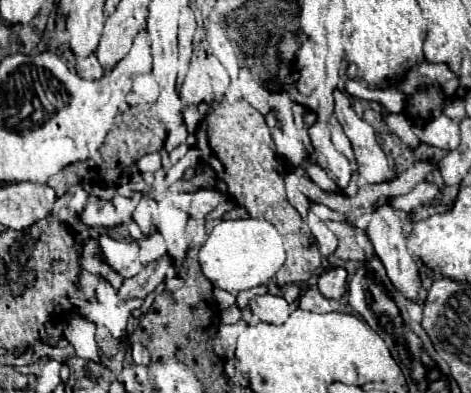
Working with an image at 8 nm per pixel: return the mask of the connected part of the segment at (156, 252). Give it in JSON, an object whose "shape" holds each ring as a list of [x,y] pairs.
{"shape":[[[151,233],[141,241],[141,259],[149,261],[149,265],[157,263],[159,259],[167,257],[167,243],[161,235]]]}

